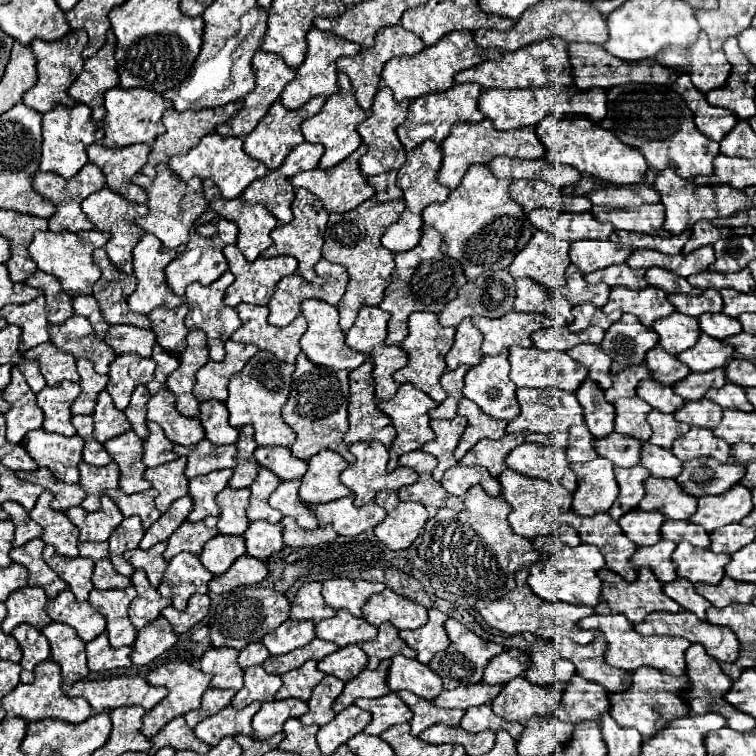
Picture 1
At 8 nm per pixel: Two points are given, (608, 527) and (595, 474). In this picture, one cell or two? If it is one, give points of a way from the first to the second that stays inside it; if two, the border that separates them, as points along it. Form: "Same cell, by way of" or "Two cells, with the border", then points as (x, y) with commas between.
Two cells, with the border (572, 510), (574, 514), (580, 516), (593, 516), (594, 514), (608, 511)

